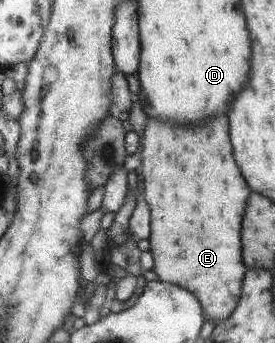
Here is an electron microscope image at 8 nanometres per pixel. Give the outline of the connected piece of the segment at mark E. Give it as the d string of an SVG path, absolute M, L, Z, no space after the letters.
M225 114L211 118L211 122L201 122L195 126L177 126L167 120L150 119L143 138L143 174L147 180L147 200L153 210L153 254L157 260L157 274L161 280L175 282L193 290L195 298L203 302L202 310L207 321L225 322L229 314L238 309L242 296L241 282L248 272L241 262L241 216L245 210L245 200L249 196L249 186L243 180L229 142L229 122Z

